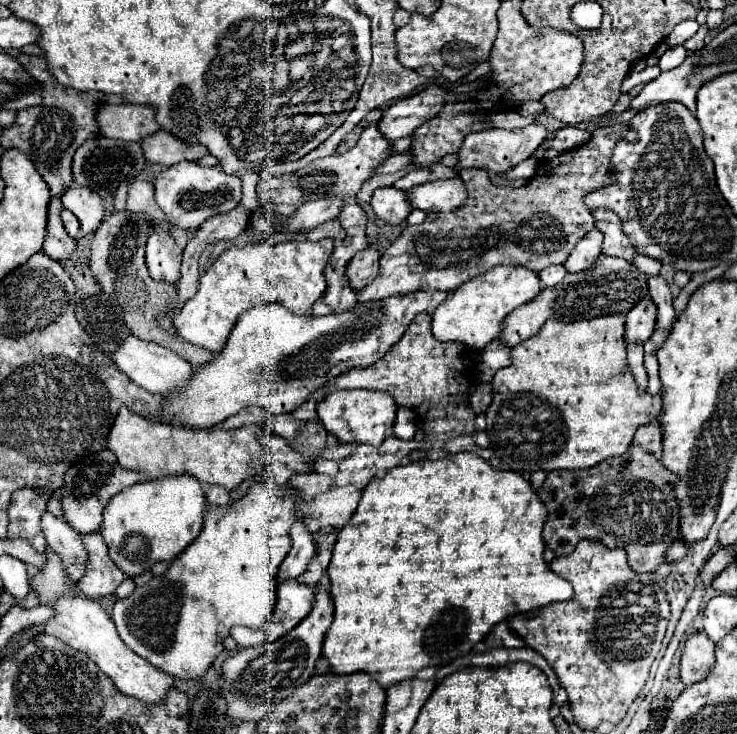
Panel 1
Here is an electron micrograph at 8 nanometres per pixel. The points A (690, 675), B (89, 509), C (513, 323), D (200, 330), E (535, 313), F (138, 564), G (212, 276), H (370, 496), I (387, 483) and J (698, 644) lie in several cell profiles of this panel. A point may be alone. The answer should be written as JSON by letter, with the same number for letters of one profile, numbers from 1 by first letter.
{"A":1,"B":2,"C":3,"D":4,"E":3,"F":5,"G":4,"H":6,"I":6,"J":1}

